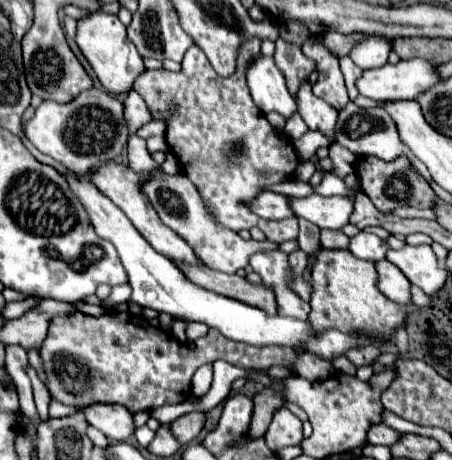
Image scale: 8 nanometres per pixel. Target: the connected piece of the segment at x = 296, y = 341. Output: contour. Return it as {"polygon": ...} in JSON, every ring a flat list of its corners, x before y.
{"polygon":[[69,178,69,184,73,186,77,198,81,198,85,210,89,212,89,218,95,226,95,232,109,240,119,258,121,264,127,272,129,284,133,288,131,300,143,308,153,308,157,312,165,312,173,318,183,318,187,322,203,322,213,330,219,330,221,334,225,334,227,338,233,338,237,342,245,342,251,346,287,346,287,348,303,348,305,352,311,352,315,356,319,356,321,360,333,362,333,358,337,356,345,356,349,350,353,348,363,348,363,346,383,346,383,344,391,344,393,340,383,340,383,336,379,338,371,338,371,334,367,332,341,332,335,328,323,330,323,332,313,332,309,320,299,320,299,318,287,318,287,316,271,316,265,310,245,304,241,300,235,298,225,298,223,294,217,294,213,290,207,290,203,286,197,286,195,282,191,282,175,262,171,262,169,258,161,256,157,250,153,250,153,246,149,246,149,242,139,234,139,230,135,230,135,226,129,222,129,218,107,198,103,196,93,184,85,182,85,180,77,180,77,178]]}

